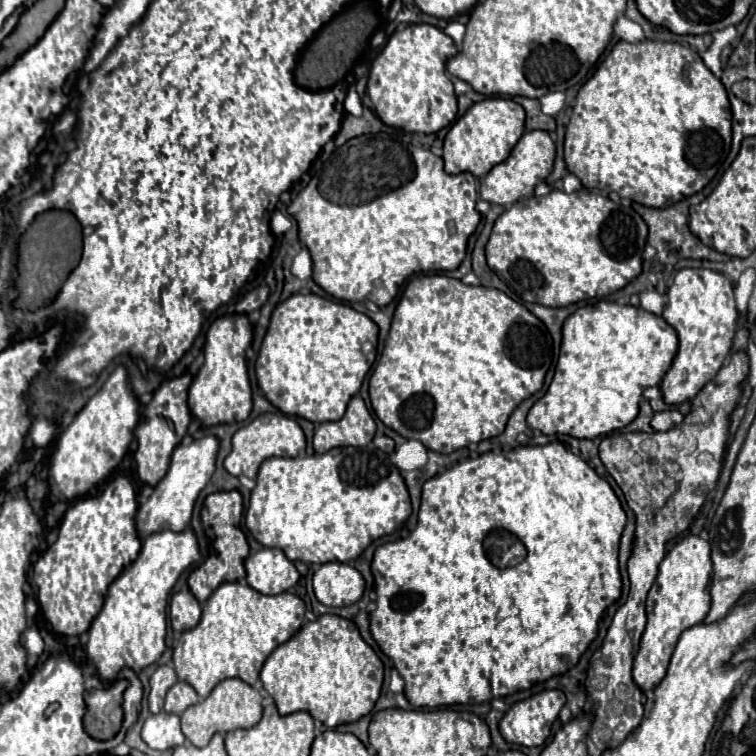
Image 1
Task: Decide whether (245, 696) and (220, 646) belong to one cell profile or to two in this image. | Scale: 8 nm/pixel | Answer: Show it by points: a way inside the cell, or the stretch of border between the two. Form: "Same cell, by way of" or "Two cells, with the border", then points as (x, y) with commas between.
Two cells, with the border (202, 699), (209, 696), (213, 688), (227, 678), (241, 678), (243, 682), (250, 684), (252, 687), (257, 686)

